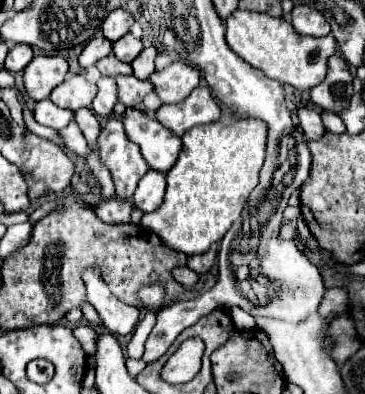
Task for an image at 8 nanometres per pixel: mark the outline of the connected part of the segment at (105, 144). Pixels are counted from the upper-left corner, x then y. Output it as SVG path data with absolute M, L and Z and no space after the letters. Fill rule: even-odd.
M109 117L97 137L95 151L101 163L111 171L117 199L131 199L139 179L149 171L149 167L145 165L137 145L127 139L121 119Z

